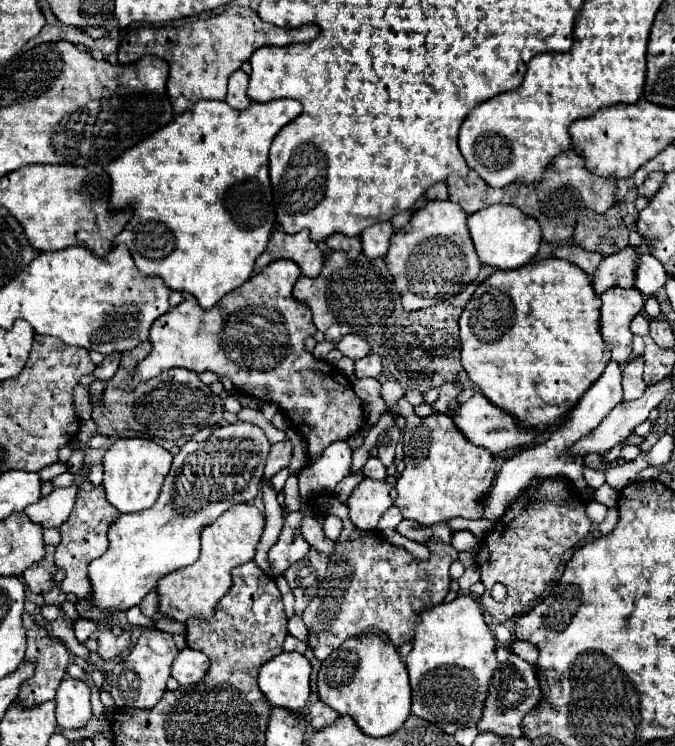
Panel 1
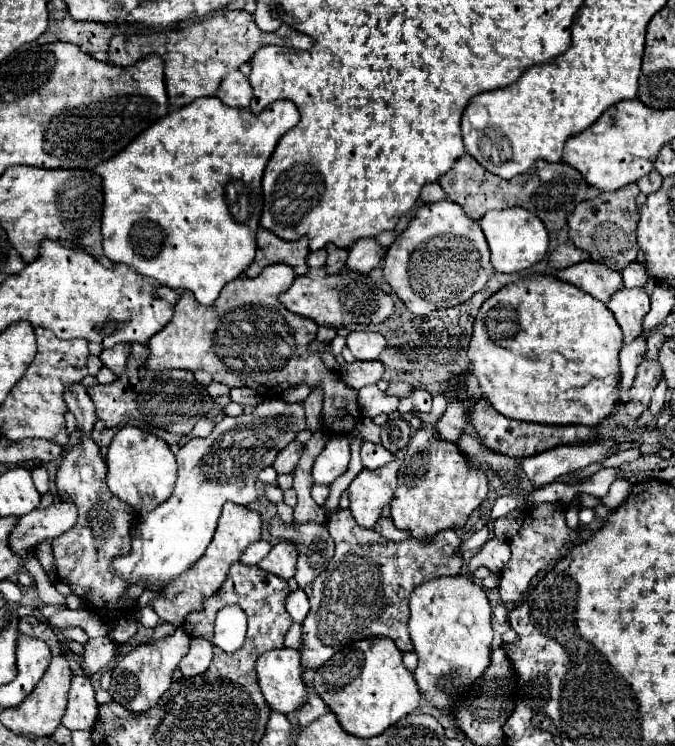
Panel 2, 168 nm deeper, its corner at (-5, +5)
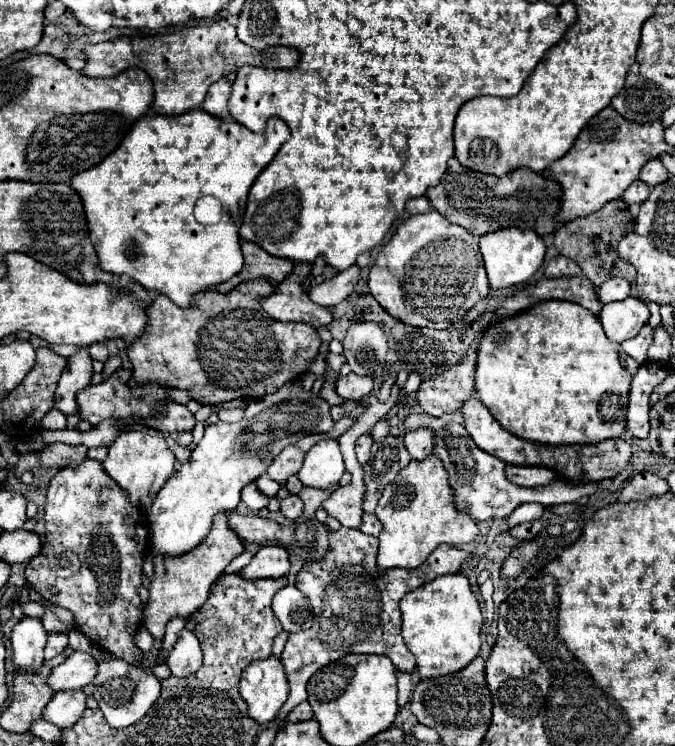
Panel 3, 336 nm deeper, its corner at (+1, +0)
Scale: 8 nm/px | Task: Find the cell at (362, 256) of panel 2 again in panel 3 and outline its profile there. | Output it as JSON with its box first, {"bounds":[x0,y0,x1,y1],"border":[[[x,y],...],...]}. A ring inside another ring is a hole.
{"bounds":[308,266,360,308],"border":[[[352,266],[352,268],[344,270],[344,272],[338,272],[334,278],[324,280],[318,286],[312,286],[308,290],[308,296],[318,306],[332,308],[332,306],[340,304],[346,296],[350,296],[350,292],[356,286],[358,278],[360,278],[360,268],[358,266]]]}

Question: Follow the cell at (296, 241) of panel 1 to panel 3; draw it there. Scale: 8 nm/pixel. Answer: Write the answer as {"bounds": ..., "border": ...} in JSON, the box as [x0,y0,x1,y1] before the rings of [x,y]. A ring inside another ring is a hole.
{"bounds":[218,240,294,292],"border":[[[242,240],[240,248],[242,248],[242,254],[244,254],[244,266],[236,276],[232,276],[224,284],[220,284],[218,292],[230,292],[238,284],[252,280],[252,278],[266,278],[266,280],[272,280],[272,282],[282,282],[294,266],[290,260],[270,256],[268,252],[260,250],[254,242]]]}

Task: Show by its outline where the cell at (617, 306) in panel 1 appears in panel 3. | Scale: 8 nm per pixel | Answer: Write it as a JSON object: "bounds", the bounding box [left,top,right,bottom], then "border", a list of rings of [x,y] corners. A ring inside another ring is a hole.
{"bounds":[600,296,650,342],"border":[[[632,296],[620,302],[610,302],[600,312],[604,332],[612,342],[634,338],[640,332],[640,328],[648,322],[648,318],[650,318],[648,306]]]}

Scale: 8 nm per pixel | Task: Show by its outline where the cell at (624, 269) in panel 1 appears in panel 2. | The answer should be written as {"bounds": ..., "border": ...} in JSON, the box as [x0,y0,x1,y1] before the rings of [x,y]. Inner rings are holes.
{"bounds":[554,261,624,303],"border":[[[582,261],[570,269],[556,271],[554,275],[562,281],[578,285],[580,289],[584,289],[586,293],[590,293],[592,297],[596,297],[604,303],[610,299],[612,293],[616,293],[618,289],[624,287],[622,273],[614,271],[608,265],[598,263],[598,261]]]}

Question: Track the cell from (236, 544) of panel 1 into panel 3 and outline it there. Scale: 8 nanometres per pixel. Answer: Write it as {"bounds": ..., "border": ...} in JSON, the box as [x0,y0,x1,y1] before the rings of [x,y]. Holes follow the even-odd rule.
{"bounds":[144,512,244,640],"border":[[[218,512],[212,520],[212,528],[208,536],[196,546],[194,550],[180,554],[180,556],[162,556],[162,554],[152,554],[154,558],[154,576],[150,580],[150,598],[144,604],[144,628],[152,634],[152,638],[162,640],[166,624],[174,616],[190,616],[194,614],[208,598],[210,586],[214,580],[224,572],[224,568],[244,552],[244,544],[234,538],[232,530],[228,528],[226,514]]]}

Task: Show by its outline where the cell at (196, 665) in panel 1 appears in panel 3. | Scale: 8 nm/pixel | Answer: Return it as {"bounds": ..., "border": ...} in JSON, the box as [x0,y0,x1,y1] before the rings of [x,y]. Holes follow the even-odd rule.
{"bounds":[166,630,202,676],"border":[[[182,630],[166,660],[174,676],[190,676],[202,666],[202,650],[198,638],[190,630]]]}

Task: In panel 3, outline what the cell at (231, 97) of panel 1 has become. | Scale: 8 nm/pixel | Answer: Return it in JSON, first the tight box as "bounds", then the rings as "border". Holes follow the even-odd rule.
{"bounds":[202,78,232,122],"border":[[[226,78],[218,80],[208,88],[208,94],[202,102],[202,110],[224,122],[230,122],[232,116],[228,114],[228,98],[230,98],[230,82]]]}

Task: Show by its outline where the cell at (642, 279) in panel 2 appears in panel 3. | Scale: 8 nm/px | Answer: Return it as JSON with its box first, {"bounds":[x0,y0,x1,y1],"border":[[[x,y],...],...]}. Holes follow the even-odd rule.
{"bounds":[596,278,630,304],"border":[[[610,278],[596,288],[596,296],[602,304],[624,300],[626,296],[630,296],[630,284],[624,278]]]}

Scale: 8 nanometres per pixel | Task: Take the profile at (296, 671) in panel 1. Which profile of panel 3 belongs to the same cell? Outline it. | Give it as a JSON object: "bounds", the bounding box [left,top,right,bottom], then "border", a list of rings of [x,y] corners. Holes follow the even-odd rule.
{"bounds":[240,658,288,724],"border":[[[278,658],[252,662],[240,680],[240,696],[248,704],[248,716],[258,724],[274,720],[288,698],[288,680]]]}

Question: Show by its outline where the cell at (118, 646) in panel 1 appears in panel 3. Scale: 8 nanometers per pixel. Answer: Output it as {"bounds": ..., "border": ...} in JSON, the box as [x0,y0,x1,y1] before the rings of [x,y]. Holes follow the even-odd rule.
{"bounds":[48,652,96,692],"border":[[[74,652],[60,666],[52,668],[52,674],[48,676],[48,686],[54,692],[78,690],[78,688],[92,684],[94,674],[96,674],[94,658],[90,654],[76,654]]]}

